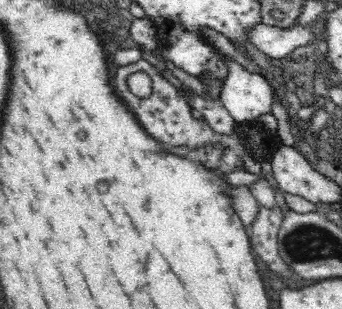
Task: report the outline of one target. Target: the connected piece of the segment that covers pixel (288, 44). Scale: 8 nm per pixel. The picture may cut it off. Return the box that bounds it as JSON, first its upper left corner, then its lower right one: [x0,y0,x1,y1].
[248,23,316,59]

